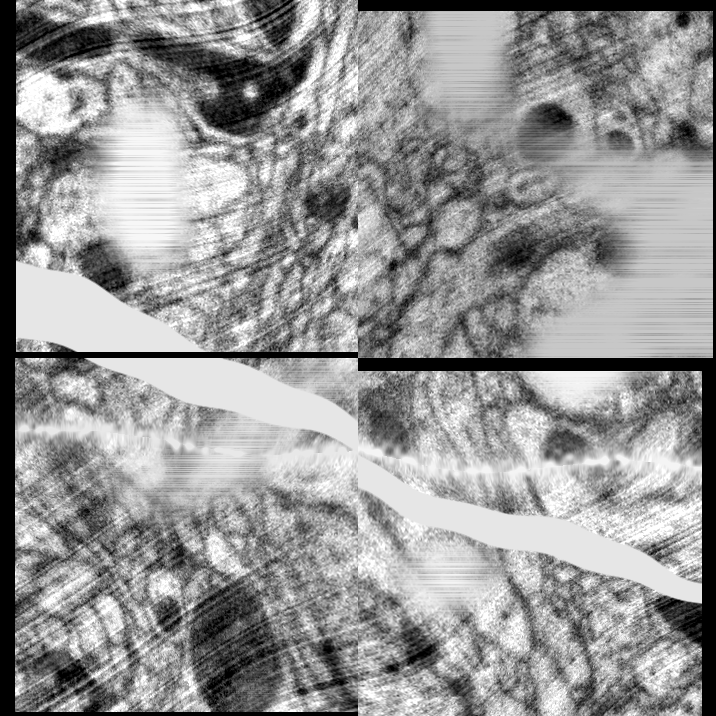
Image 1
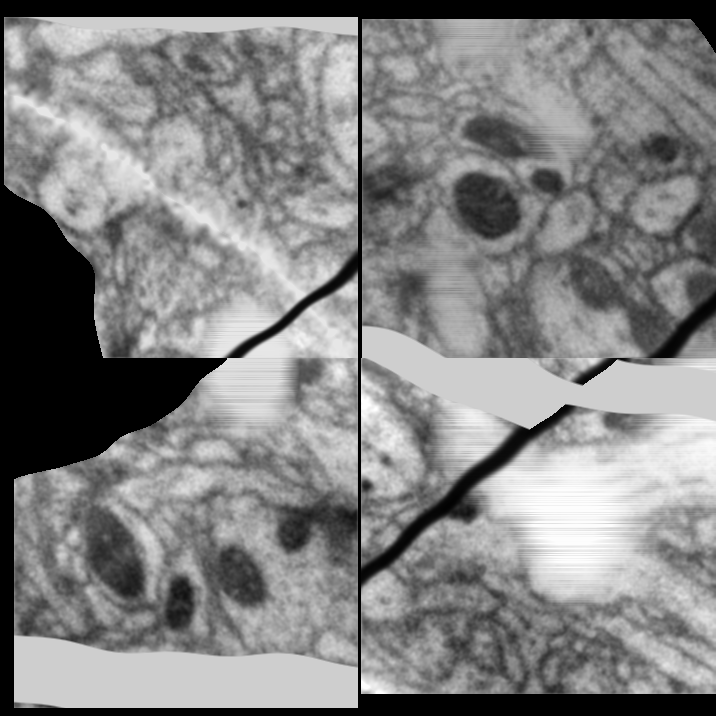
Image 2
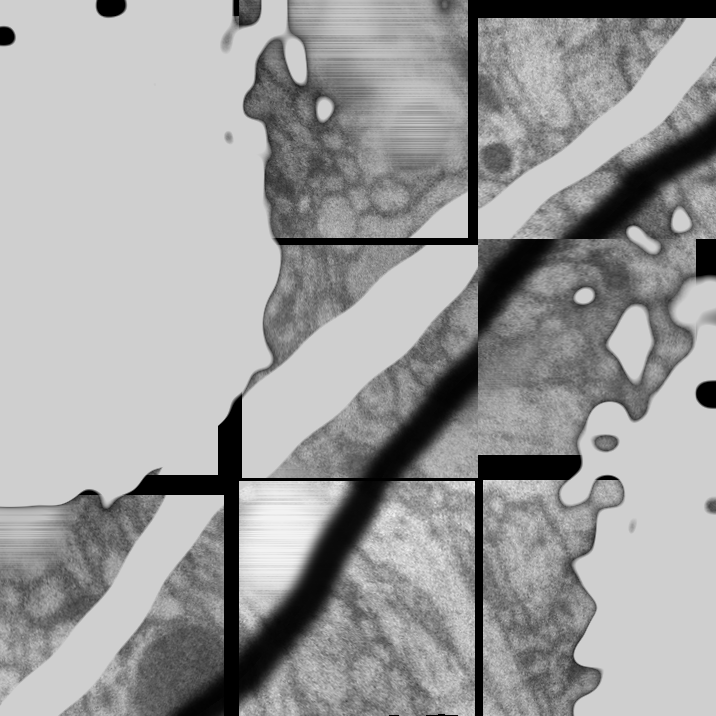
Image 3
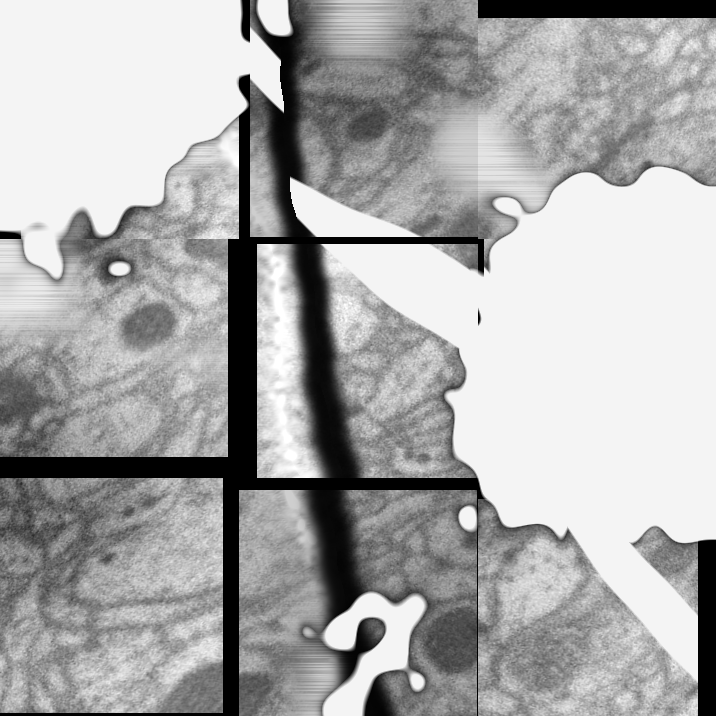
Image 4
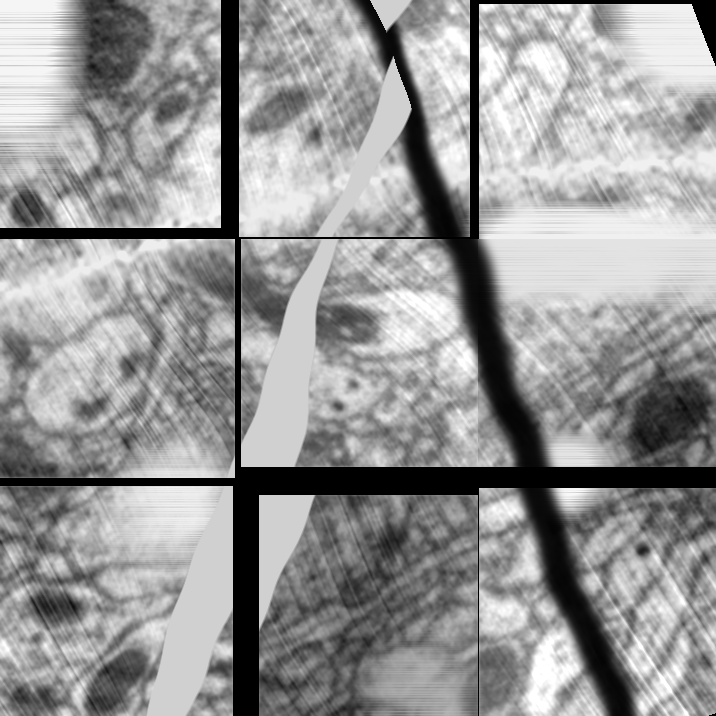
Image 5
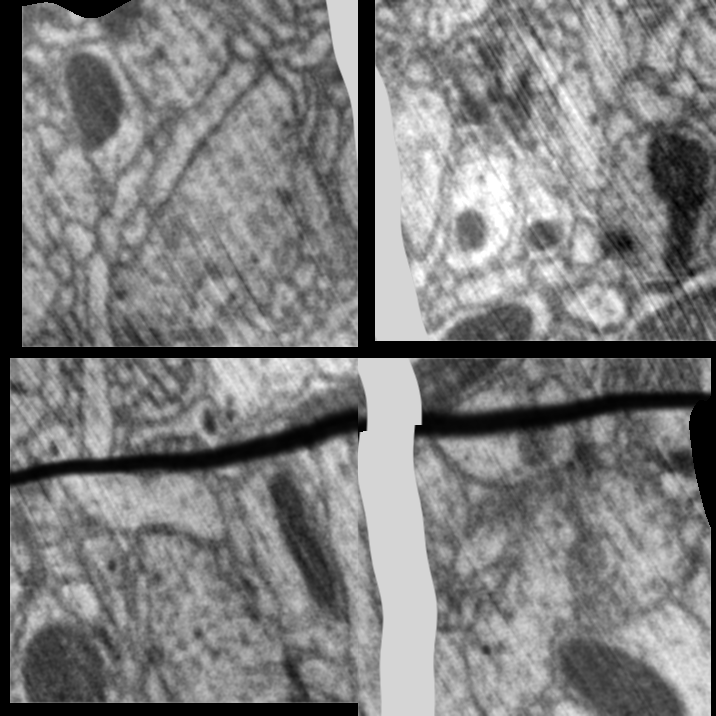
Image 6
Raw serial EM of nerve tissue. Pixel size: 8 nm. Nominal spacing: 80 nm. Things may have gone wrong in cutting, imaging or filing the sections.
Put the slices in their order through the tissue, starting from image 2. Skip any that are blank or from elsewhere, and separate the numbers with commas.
2, 3, 1, 4, 6, 5

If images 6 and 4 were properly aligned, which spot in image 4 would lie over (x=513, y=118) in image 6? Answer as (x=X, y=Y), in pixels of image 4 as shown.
(x=32, y=370)

